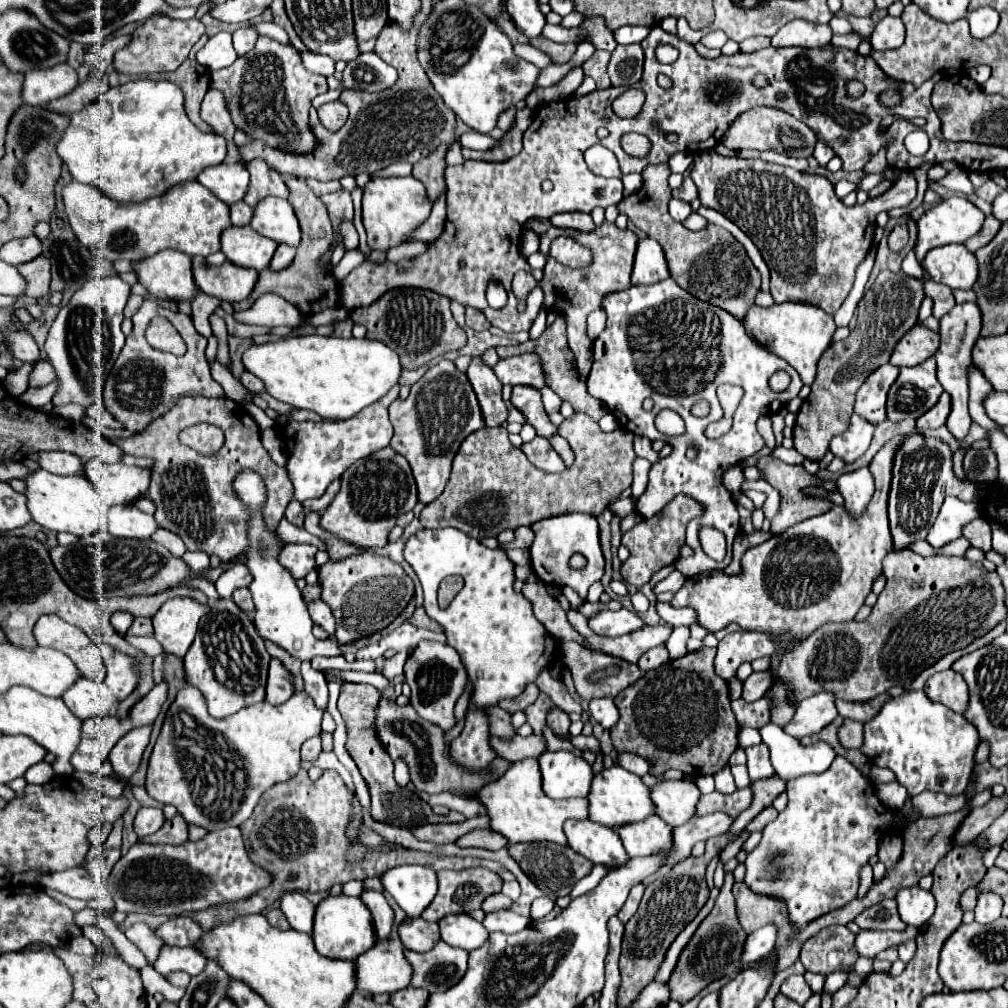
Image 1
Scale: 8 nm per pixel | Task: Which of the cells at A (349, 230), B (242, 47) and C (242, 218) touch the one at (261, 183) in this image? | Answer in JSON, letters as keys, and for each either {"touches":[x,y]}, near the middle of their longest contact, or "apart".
{"A":"apart","B":"apart","C":{"touches":[247,203]}}

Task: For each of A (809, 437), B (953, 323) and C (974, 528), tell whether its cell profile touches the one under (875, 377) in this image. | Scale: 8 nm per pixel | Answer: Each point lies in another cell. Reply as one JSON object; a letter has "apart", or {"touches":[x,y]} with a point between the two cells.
{"A":{"touches":[863,382]},"B":"apart","C":"apart"}

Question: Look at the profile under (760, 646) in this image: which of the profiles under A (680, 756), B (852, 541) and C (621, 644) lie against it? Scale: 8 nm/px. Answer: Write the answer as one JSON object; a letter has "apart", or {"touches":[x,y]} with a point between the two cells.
{"A":{"touches":[714,667]},"B":{"touches":[761,631]},"C":"apart"}

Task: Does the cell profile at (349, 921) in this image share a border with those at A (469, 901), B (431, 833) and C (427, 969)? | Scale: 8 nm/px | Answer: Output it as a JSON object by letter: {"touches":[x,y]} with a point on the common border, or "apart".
{"A":"apart","B":"apart","C":"apart"}

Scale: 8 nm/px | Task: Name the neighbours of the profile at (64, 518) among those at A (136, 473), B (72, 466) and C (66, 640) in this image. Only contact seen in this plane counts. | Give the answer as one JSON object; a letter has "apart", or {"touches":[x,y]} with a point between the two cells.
{"A":{"touches":[95,490]},"B":{"touches":[59,474]},"C":"apart"}

